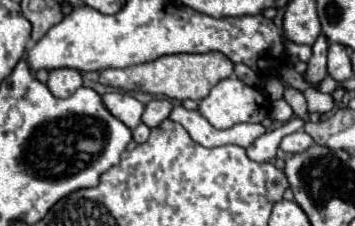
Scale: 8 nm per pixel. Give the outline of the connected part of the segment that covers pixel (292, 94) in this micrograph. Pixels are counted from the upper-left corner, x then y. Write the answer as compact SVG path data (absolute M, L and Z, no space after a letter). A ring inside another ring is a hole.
M287 87L283 99L293 107L293 111L295 111L297 117L307 119L307 103L305 103L305 97L303 97L301 91L297 91L297 89L293 89L293 87Z

